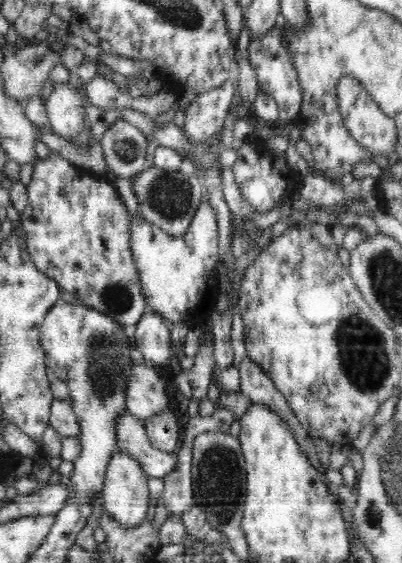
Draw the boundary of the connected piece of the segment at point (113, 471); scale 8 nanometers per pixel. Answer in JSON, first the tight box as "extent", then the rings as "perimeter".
{"extent":[100,451,150,529],"perimeter":[[[118,451],[111,456],[105,473],[105,480],[100,497],[102,498],[101,509],[105,514],[118,521],[125,529],[140,527],[140,523],[147,517],[150,505],[148,474],[142,464],[128,452]]]}

